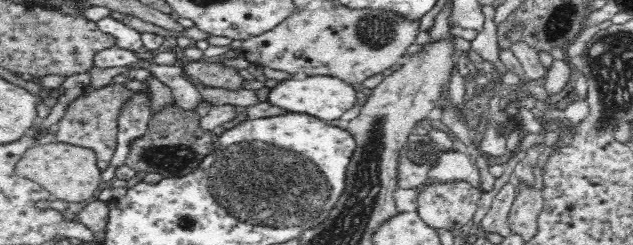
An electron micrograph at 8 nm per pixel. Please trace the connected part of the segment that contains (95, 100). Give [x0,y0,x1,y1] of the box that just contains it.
[55,84,136,172]

